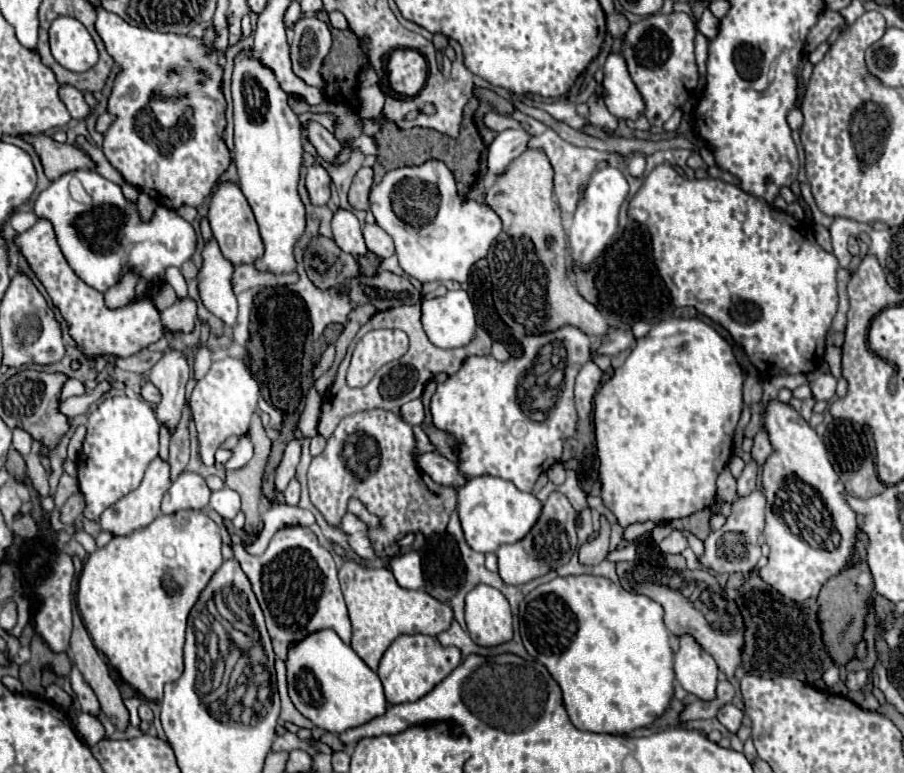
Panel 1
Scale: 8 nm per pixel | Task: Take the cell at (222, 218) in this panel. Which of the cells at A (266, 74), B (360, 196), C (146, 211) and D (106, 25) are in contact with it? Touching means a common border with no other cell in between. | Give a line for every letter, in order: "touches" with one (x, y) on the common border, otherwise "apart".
A: touches (256, 222)
B: apart
C: apart
D: touches (214, 188)

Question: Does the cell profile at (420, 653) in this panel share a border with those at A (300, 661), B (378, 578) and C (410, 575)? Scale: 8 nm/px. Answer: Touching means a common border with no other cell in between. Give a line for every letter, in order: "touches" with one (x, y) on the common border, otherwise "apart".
A: touches (382, 687)
B: touches (399, 636)
C: apart

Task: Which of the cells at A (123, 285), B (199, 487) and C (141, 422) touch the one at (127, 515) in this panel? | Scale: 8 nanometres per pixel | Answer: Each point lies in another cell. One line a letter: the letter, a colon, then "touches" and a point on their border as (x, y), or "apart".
A: apart
B: touches (162, 497)
C: touches (129, 492)

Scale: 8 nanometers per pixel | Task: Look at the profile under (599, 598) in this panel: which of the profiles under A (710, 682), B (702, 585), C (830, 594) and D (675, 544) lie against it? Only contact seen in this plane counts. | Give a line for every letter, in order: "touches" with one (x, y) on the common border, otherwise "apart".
A: touches (673, 664)
B: touches (652, 600)
C: apart
D: apart

